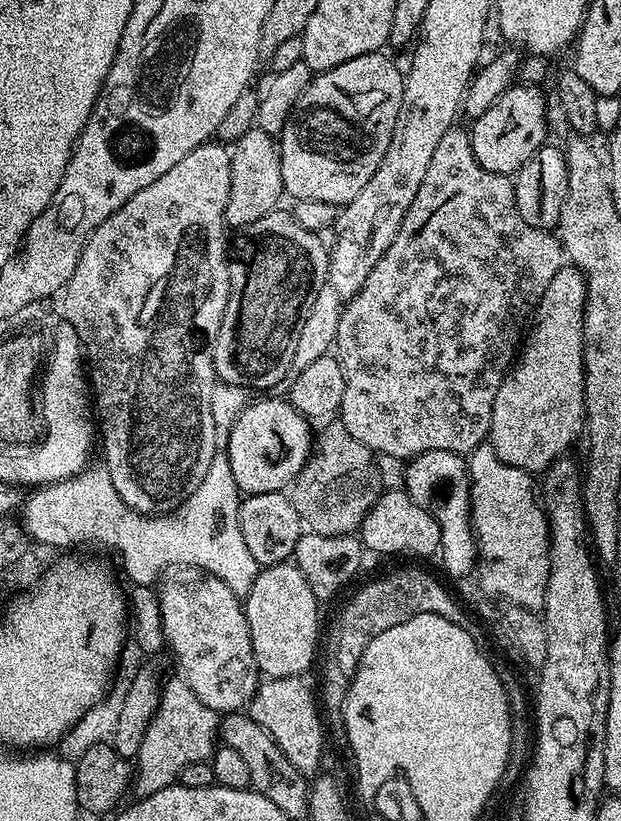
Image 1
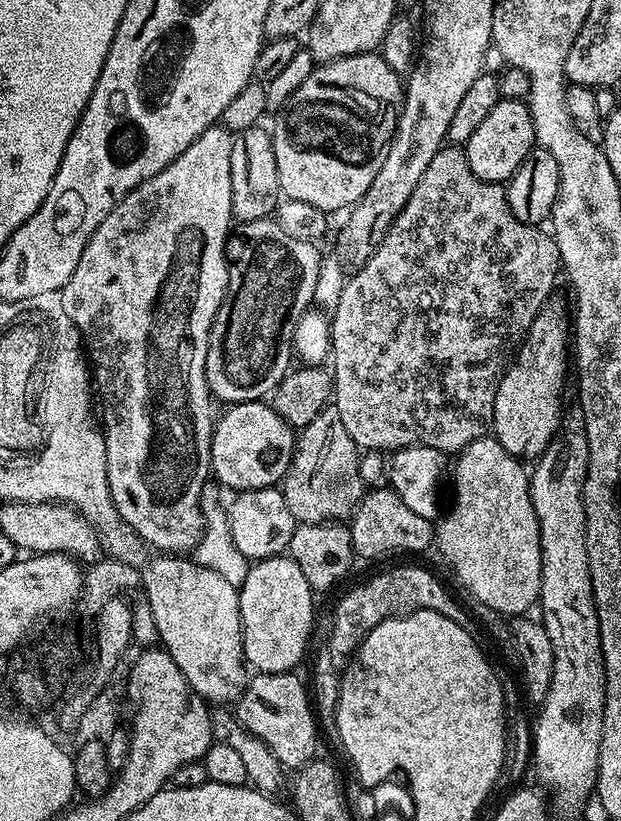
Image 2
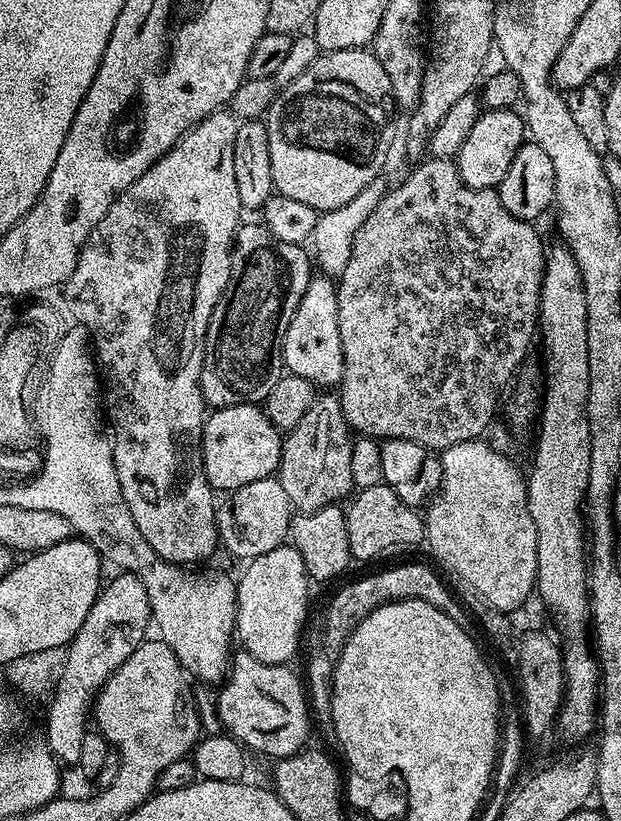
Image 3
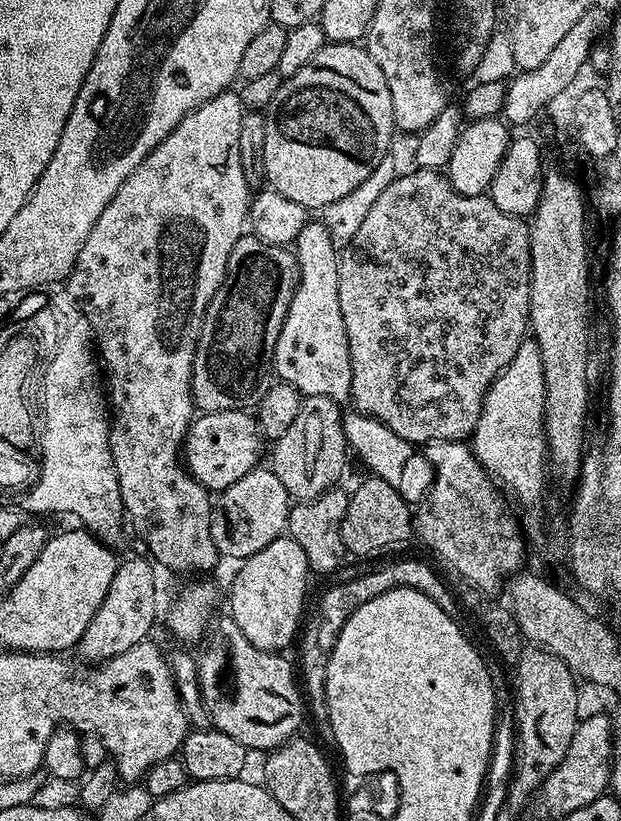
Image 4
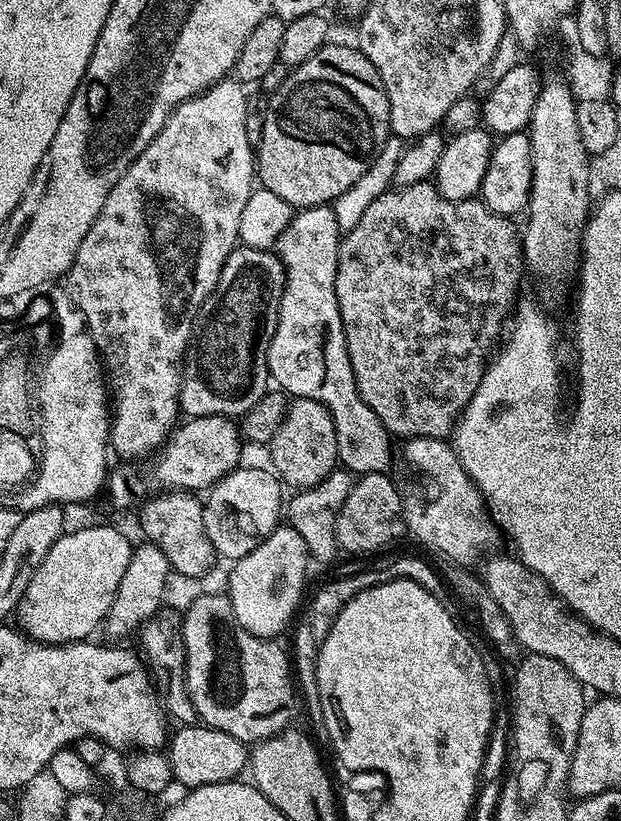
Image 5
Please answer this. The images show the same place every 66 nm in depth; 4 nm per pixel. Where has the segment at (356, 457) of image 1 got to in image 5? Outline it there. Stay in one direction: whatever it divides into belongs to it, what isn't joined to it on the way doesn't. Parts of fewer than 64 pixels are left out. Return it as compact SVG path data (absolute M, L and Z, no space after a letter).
M293 399L288 405L282 426L278 426L278 434L274 434L270 451L275 475L292 490L314 486L331 472L337 471L340 458L338 438L326 406L313 400Z

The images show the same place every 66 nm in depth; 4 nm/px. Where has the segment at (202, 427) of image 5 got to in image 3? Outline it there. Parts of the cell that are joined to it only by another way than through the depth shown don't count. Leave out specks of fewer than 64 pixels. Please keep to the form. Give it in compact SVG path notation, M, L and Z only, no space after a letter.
M235 404L229 408L217 408L205 419L204 436L200 439L204 473L213 490L217 493L232 494L247 483L271 477L280 467L283 445L281 429L273 426L263 407L254 404Z

